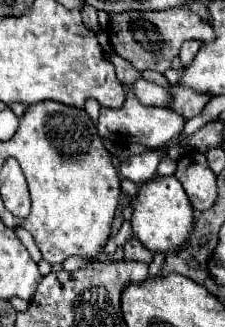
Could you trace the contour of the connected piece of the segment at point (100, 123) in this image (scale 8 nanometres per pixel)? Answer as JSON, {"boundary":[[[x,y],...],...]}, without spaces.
{"boundary":[[[127,88],[125,104],[121,108],[101,108],[101,116],[97,120],[97,130],[101,138],[109,138],[117,144],[141,144],[145,148],[161,148],[169,140],[181,134],[185,126],[185,118],[175,114],[173,110],[161,110],[153,106],[143,106],[137,102],[133,88]]]}

